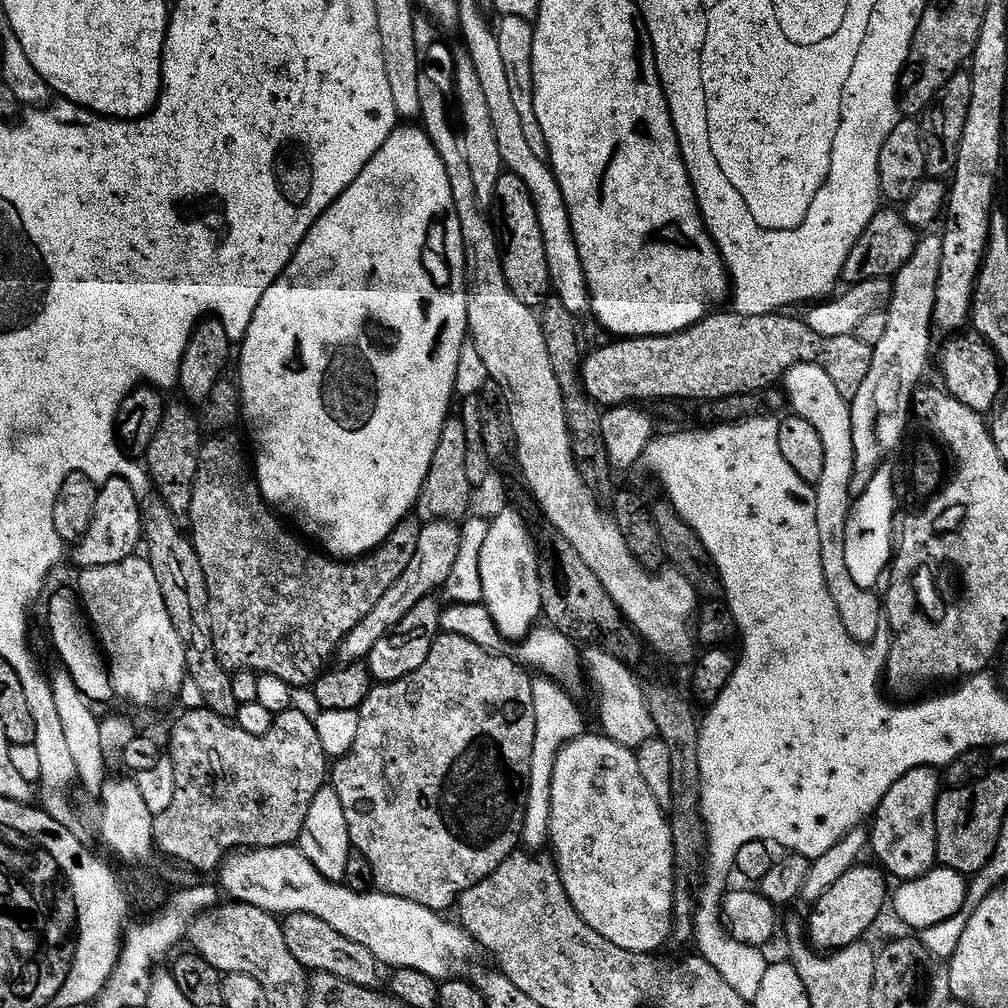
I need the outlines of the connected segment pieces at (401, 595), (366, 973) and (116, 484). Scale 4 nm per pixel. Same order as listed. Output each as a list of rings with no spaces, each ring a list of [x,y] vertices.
[[[429,520],[421,525],[417,549],[414,550],[409,565],[402,570],[402,574],[386,590],[386,593],[378,598],[377,605],[370,610],[369,614],[366,614],[365,618],[362,618],[358,626],[354,626],[350,630],[350,633],[340,643],[336,652],[336,658],[340,664],[353,664],[363,661],[370,652],[370,647],[378,642],[382,634],[392,629],[401,620],[402,615],[414,606],[414,603],[443,587],[450,573],[450,568],[454,564],[456,554],[458,554],[459,540],[459,527],[453,521]]]
[[[288,914],[279,923],[287,949],[305,970],[311,970],[313,973],[332,974],[362,987],[371,988],[376,984],[378,963],[366,946],[360,946],[357,942],[346,938],[345,935],[338,934],[337,930],[334,930],[329,923],[320,918]]]
[[[111,476],[96,489],[94,518],[86,526],[86,534],[75,541],[72,560],[77,569],[90,566],[106,566],[110,562],[122,562],[122,558],[137,551],[136,543],[142,540],[142,504],[136,501],[137,489],[125,476]]]

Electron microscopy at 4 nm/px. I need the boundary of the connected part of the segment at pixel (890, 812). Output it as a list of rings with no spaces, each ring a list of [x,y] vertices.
[[[933,765],[912,767],[906,774],[900,775],[888,788],[876,805],[869,827],[869,847],[882,862],[881,867],[898,876],[897,879],[915,878],[935,865],[936,831],[934,830],[933,808],[942,788],[939,771]]]

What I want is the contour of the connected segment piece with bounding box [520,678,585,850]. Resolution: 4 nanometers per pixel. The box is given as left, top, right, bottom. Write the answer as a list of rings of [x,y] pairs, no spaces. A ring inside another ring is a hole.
[[[536,678],[532,682],[532,702],[534,714],[534,744],[530,754],[530,778],[528,791],[524,793],[524,821],[520,831],[523,847],[540,850],[548,839],[548,818],[550,816],[550,778],[554,770],[556,756],[563,744],[573,740],[585,731],[584,720],[572,702],[573,698],[552,678]]]

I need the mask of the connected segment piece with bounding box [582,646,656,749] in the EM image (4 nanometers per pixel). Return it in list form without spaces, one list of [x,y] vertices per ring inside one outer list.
[[[598,646],[586,650],[583,651],[582,660],[589,683],[591,680],[598,688],[598,716],[603,735],[631,749],[655,737],[656,727],[646,710],[643,687],[636,682],[631,667]]]

